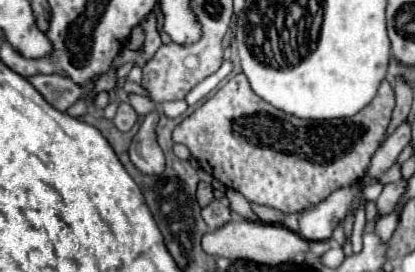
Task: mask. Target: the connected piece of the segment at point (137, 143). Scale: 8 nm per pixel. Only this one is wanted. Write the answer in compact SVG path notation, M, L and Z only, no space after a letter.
M152 111L144 117L140 131L136 133L132 145L130 145L130 159L142 173L156 173L160 175L164 171L164 155L156 143L154 127L160 119L158 111Z

